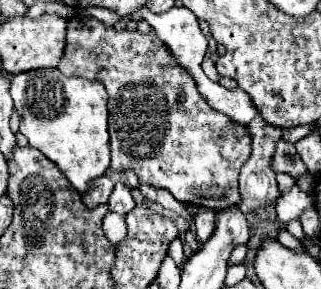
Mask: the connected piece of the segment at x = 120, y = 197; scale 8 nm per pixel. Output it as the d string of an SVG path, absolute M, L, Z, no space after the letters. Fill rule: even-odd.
M116 182L112 194L110 194L108 206L112 212L116 212L120 216L126 216L136 206L130 188L124 182Z

